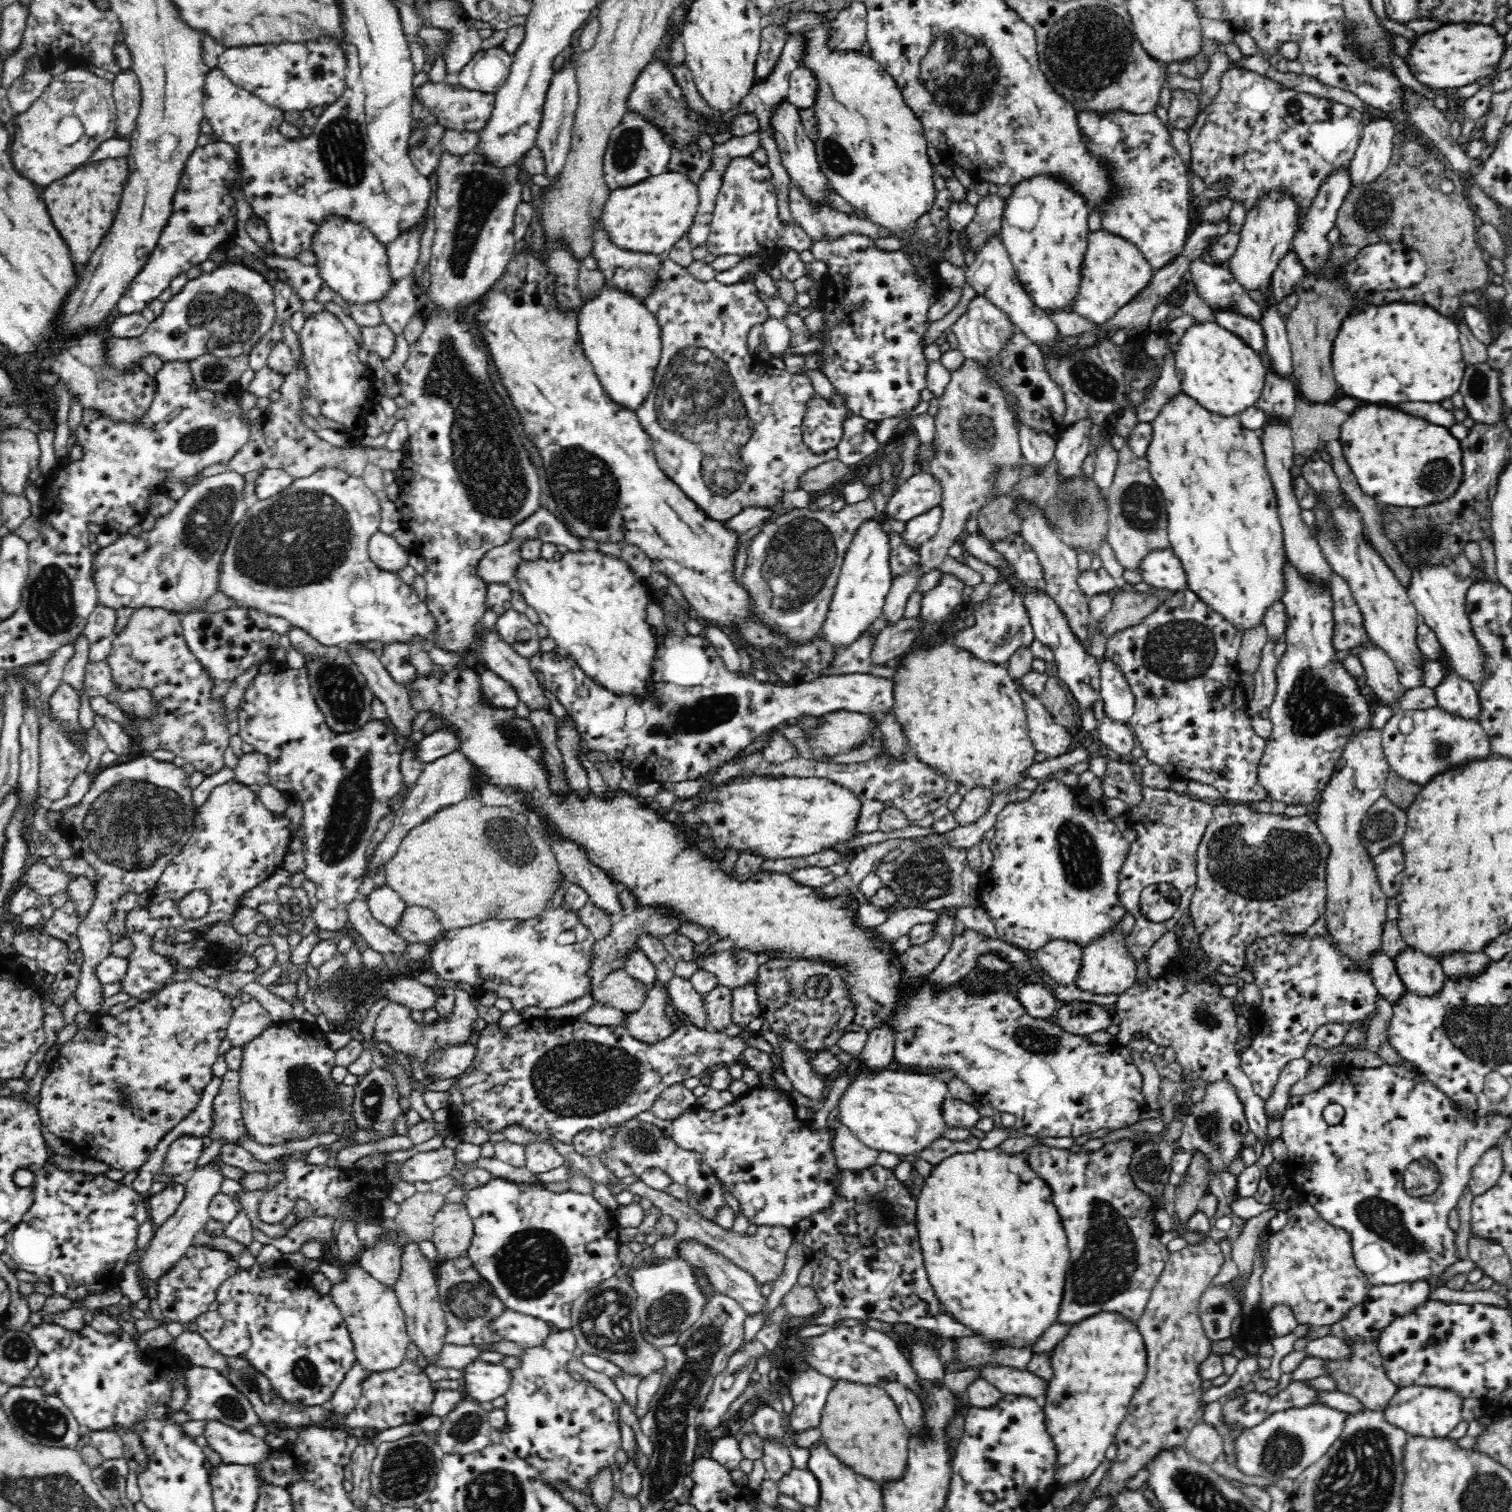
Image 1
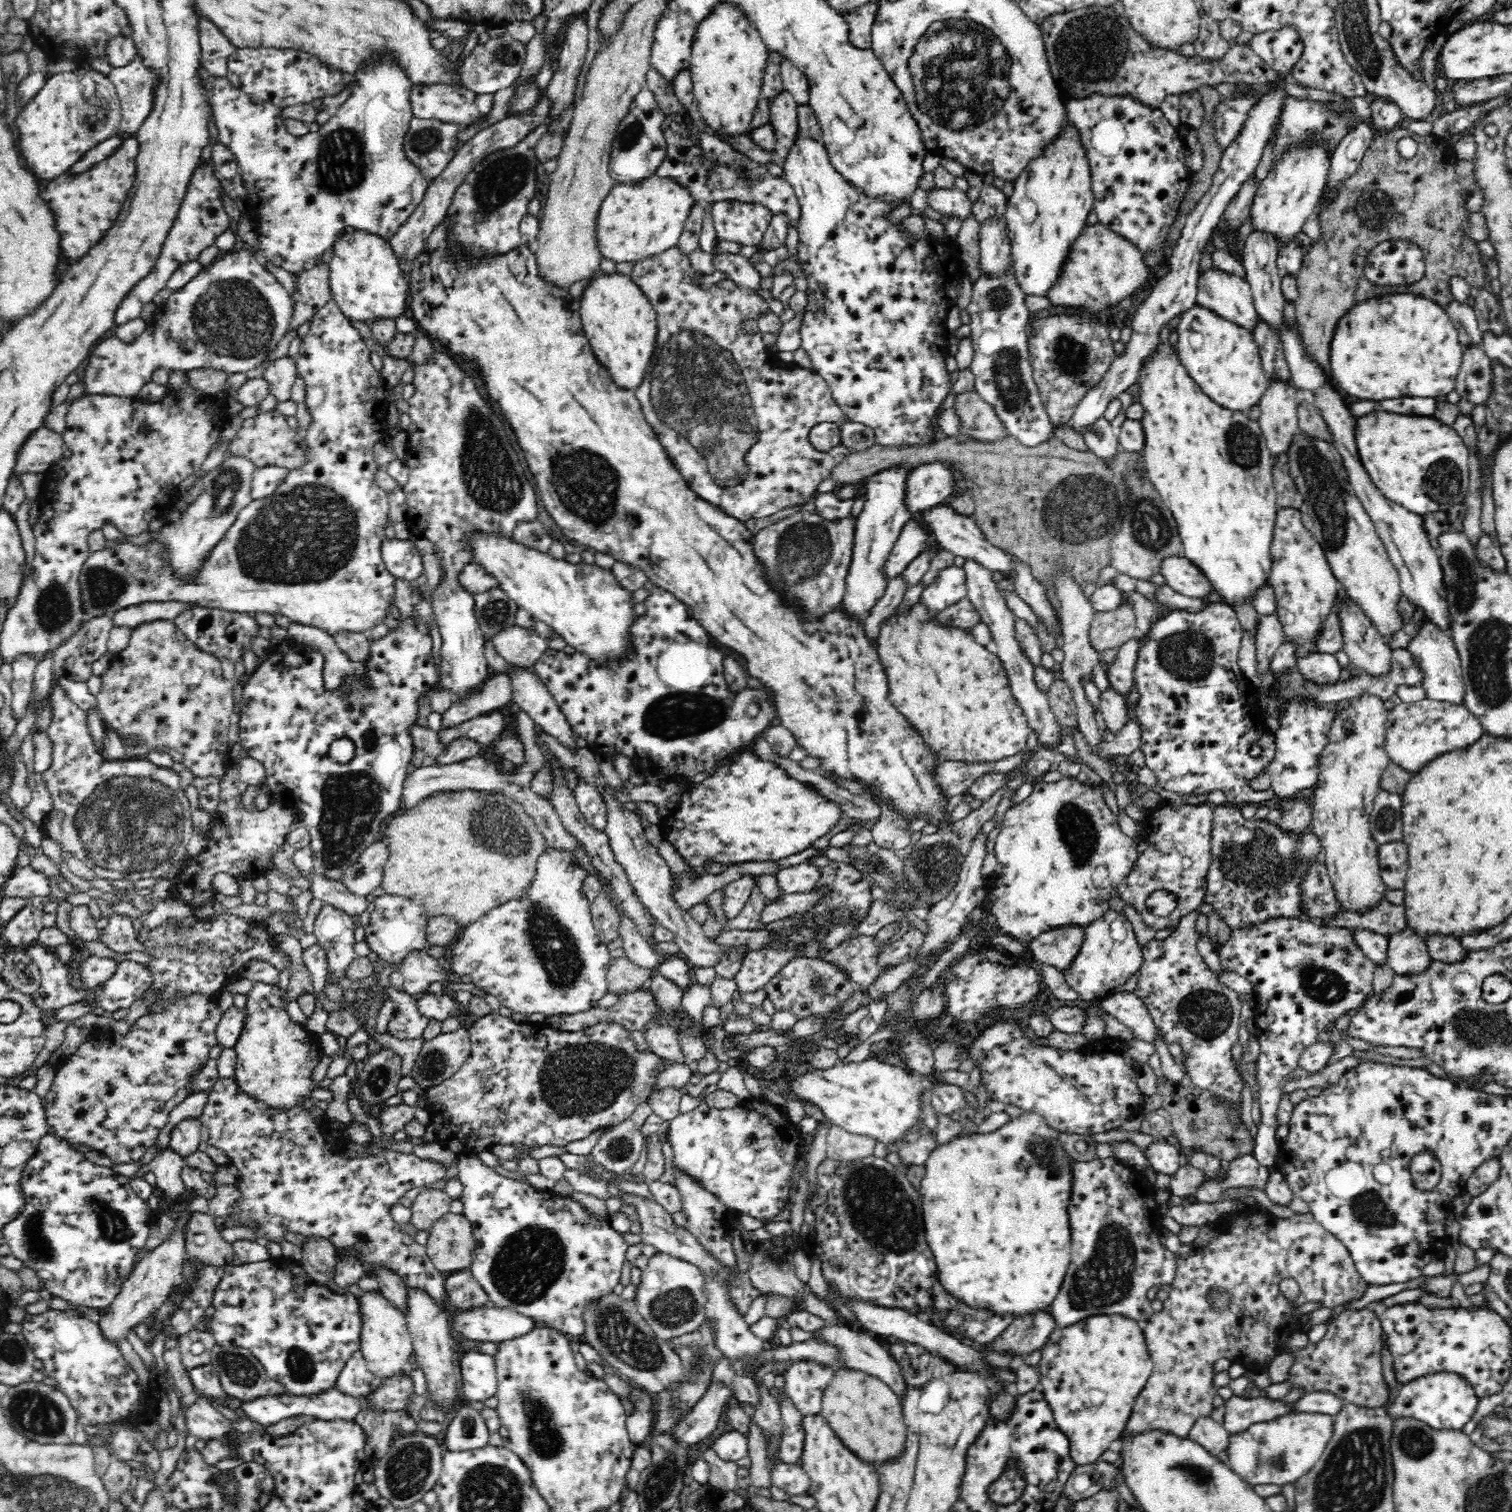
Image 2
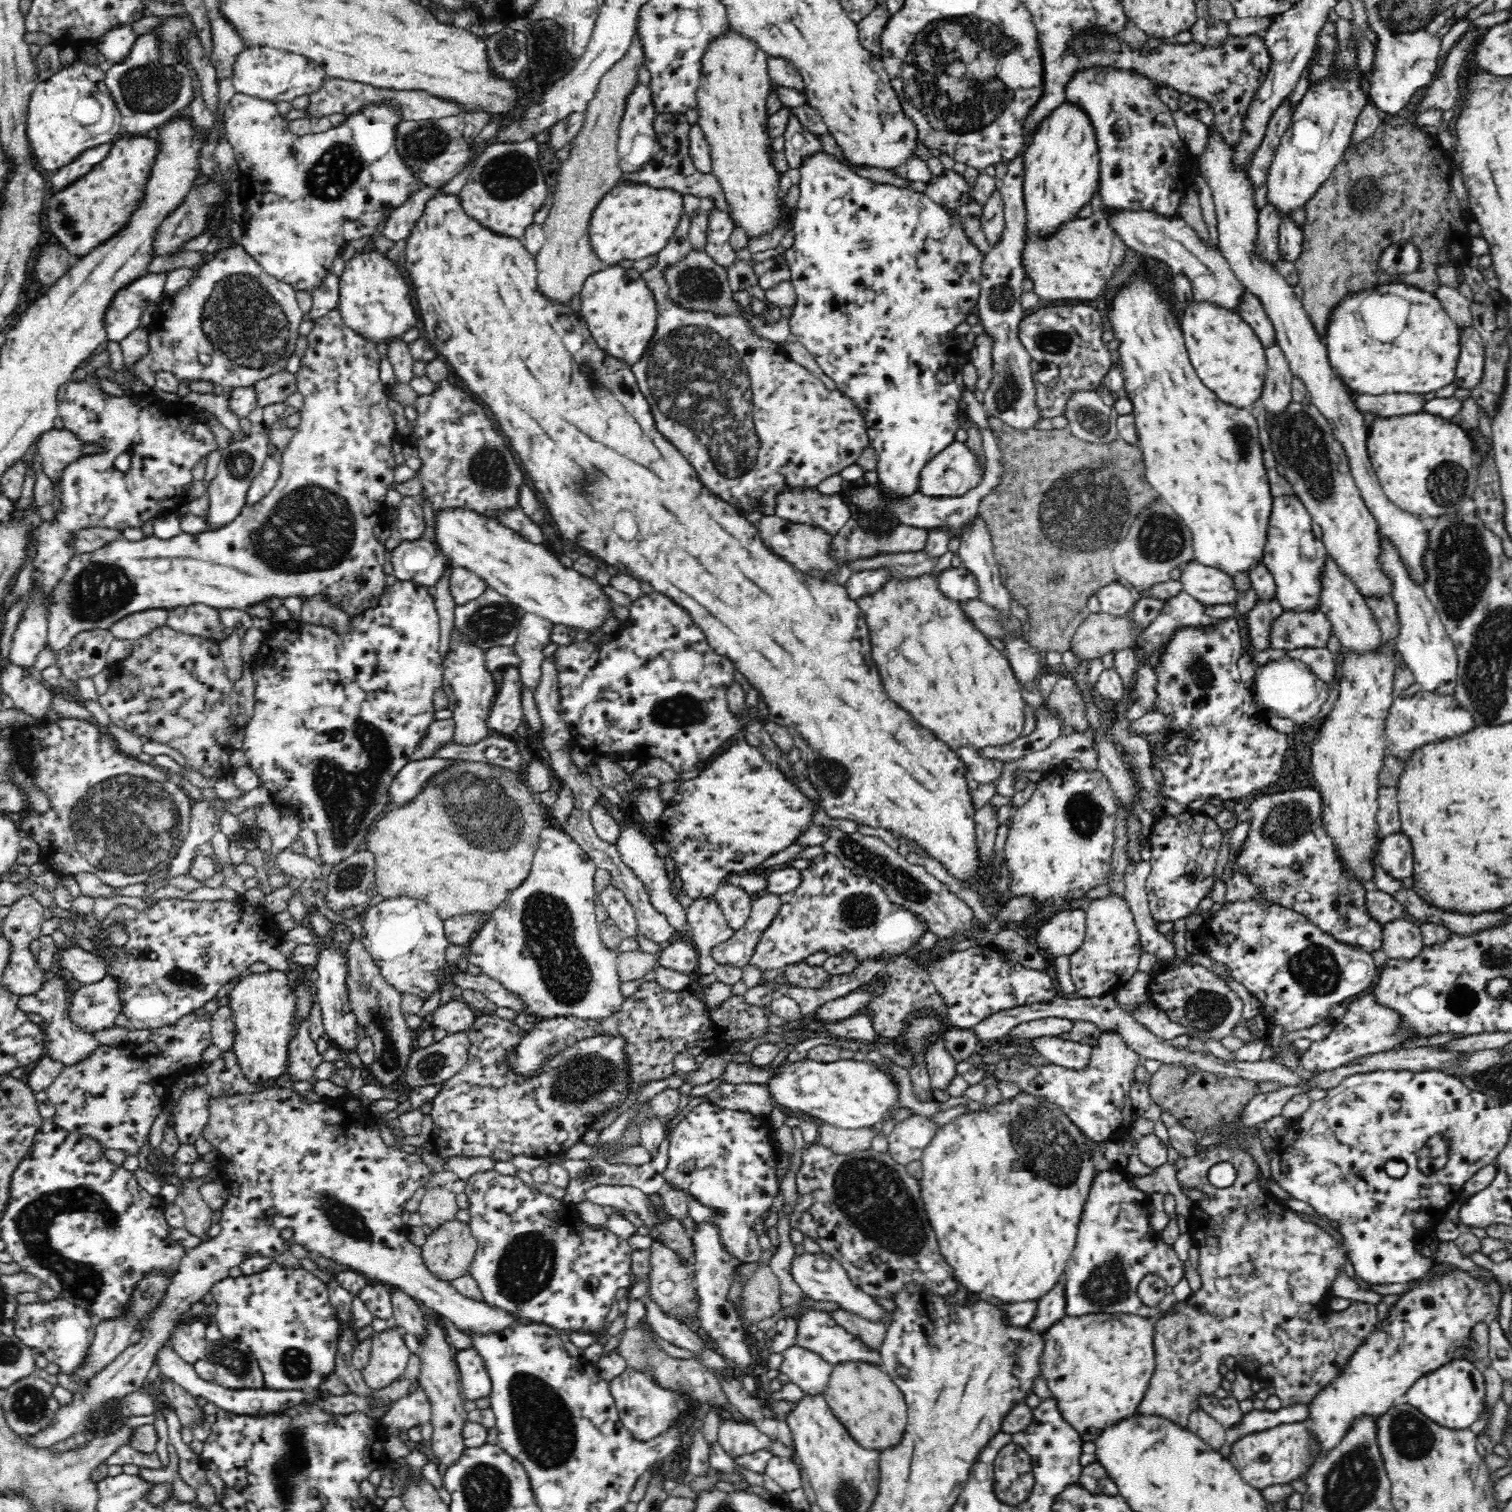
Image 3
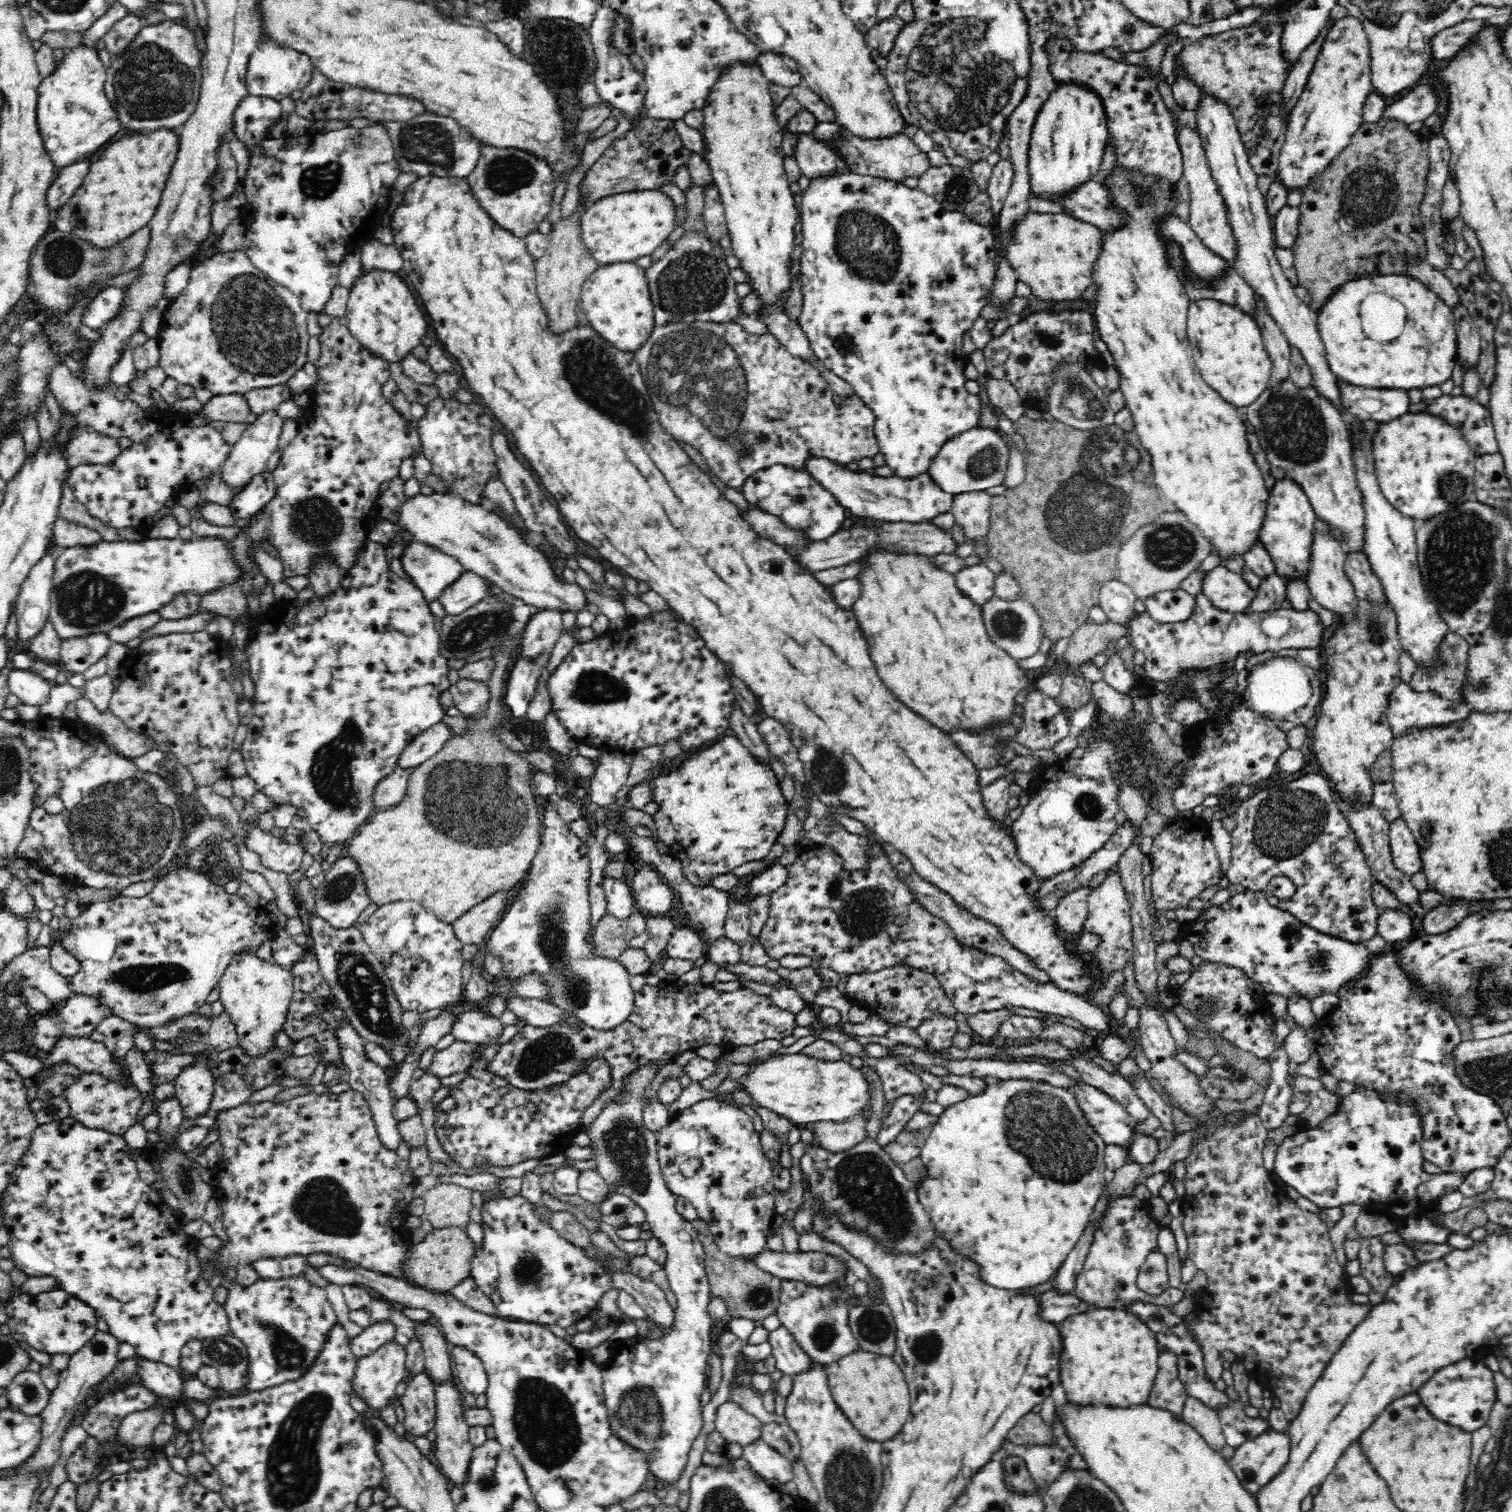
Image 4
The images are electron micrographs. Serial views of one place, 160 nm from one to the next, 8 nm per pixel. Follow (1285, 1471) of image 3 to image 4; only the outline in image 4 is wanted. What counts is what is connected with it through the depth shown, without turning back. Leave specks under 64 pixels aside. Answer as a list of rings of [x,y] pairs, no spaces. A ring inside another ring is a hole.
[[[1270,1428],[1260,1436],[1237,1446],[1228,1465],[1236,1473],[1240,1485],[1255,1496],[1280,1473],[1288,1462],[1289,1454],[1287,1433],[1282,1434]]]

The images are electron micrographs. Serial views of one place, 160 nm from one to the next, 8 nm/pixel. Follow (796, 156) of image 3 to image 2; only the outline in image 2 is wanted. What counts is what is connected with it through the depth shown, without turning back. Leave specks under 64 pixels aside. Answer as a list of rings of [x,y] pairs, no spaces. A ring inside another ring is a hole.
[[[785,90],[780,97],[772,98],[770,104],[770,123],[776,131],[776,147],[774,151],[780,158],[788,159],[795,148],[796,141],[800,139],[800,127],[797,115],[798,103],[795,102],[788,91]]]

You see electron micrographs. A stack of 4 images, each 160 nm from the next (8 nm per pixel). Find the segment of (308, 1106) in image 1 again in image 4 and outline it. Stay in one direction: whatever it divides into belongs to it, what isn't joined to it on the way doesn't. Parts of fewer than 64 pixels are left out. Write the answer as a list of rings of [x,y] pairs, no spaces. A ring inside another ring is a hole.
[[[246,949],[231,958],[217,987],[225,1012],[236,1024],[239,1045],[248,1050],[249,1056],[262,1056],[274,1048],[274,1036],[284,1025],[293,996],[293,976],[289,970]]]

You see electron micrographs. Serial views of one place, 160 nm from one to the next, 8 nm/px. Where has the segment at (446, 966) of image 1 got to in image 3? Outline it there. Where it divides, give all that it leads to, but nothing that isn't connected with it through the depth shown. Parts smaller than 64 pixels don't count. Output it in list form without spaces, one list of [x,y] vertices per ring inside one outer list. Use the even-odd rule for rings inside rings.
[[[546,827],[539,834],[539,845],[535,850],[534,860],[531,866],[530,874],[524,879],[524,882],[514,889],[502,904],[490,912],[484,920],[479,932],[470,942],[467,954],[468,961],[482,970],[482,974],[490,976],[493,980],[500,982],[506,989],[512,990],[512,993],[520,995],[520,999],[525,1002],[527,1009],[531,1014],[542,1019],[550,1019],[556,1017],[575,1017],[584,1021],[608,1021],[612,1019],[620,1010],[623,1010],[624,994],[622,994],[623,981],[620,979],[619,969],[617,965],[617,951],[610,950],[601,937],[599,922],[595,915],[595,906],[598,902],[598,894],[594,890],[595,872],[597,866],[589,858],[587,852],[580,847],[568,833],[558,828]]]

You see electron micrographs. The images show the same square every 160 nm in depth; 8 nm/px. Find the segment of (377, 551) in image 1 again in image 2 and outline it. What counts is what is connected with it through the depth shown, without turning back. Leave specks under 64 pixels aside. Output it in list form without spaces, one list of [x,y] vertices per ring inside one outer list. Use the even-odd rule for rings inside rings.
[[[414,537],[409,540],[386,538],[382,553],[385,566],[394,578],[410,583],[426,572],[424,556],[420,554]]]

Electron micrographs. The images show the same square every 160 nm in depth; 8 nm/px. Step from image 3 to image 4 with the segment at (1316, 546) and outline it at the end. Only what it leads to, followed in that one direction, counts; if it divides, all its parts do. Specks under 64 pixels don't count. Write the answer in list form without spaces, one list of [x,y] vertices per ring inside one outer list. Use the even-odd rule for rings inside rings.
[[[1290,477],[1277,480],[1269,490],[1264,524],[1258,532],[1259,541],[1268,549],[1275,563],[1276,572],[1282,574],[1285,579],[1292,576],[1308,574],[1310,558],[1309,546],[1312,545],[1314,536],[1314,522],[1317,517],[1314,513],[1309,496],[1304,493],[1298,481]]]

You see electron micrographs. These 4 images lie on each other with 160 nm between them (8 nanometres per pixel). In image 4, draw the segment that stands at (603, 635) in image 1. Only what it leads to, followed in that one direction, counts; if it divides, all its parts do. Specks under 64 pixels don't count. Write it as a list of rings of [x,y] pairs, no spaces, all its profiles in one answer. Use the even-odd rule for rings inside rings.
[[[434,491],[434,494],[418,492],[414,496],[406,495],[406,500],[398,508],[396,522],[402,530],[410,534],[413,542],[436,548],[443,554],[456,558],[467,568],[467,571],[478,574],[487,582],[516,595],[522,599],[522,602],[532,606],[534,610],[558,609],[570,618],[588,604],[584,589],[577,583],[566,584],[562,581],[560,577],[556,576],[548,558],[542,551],[536,550],[532,546],[528,547],[514,528],[482,504],[468,502],[462,496],[448,492]]]

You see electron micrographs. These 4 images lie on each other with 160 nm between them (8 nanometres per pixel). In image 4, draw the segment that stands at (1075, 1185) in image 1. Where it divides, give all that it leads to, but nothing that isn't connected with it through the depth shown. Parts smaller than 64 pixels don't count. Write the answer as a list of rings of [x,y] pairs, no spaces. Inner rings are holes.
[[[1134,1196],[1116,1198],[1106,1212],[1102,1226],[1094,1232],[1094,1244],[1090,1246],[1088,1259],[1084,1262],[1082,1272],[1076,1278],[1072,1294],[1092,1301],[1096,1307],[1119,1308],[1132,1301],[1146,1301],[1157,1305],[1178,1304],[1182,1302],[1184,1293],[1168,1287],[1168,1292],[1157,1295],[1148,1294],[1138,1287],[1139,1270],[1146,1256],[1158,1247],[1157,1236],[1162,1226],[1154,1220],[1149,1212],[1148,1199]]]

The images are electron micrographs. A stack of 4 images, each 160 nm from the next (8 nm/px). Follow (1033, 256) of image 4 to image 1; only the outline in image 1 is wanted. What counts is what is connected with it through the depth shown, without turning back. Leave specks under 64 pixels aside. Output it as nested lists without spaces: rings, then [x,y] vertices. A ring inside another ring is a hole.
[[[1104,229],[1089,231],[1081,264],[1079,287],[1072,304],[1065,310],[1100,326],[1140,294],[1150,282],[1153,272],[1154,268],[1145,260],[1136,245]]]

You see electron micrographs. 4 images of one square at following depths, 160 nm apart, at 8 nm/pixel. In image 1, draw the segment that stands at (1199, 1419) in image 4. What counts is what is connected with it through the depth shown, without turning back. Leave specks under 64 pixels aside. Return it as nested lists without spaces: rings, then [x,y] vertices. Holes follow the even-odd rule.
[[[1200,1421],[1190,1430],[1184,1446],[1197,1458],[1212,1464],[1225,1450],[1224,1437],[1208,1422]]]

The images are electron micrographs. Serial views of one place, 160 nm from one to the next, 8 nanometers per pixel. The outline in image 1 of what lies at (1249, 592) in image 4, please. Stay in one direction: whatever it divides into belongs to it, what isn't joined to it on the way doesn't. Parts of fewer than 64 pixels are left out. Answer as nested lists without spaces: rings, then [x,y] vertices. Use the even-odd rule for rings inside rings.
[[[1172,548],[1154,550],[1138,570],[1146,584],[1173,593],[1188,589],[1188,574]]]

